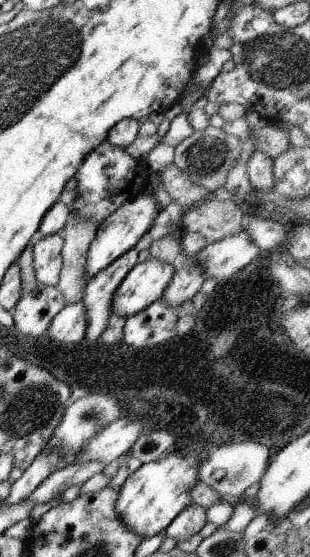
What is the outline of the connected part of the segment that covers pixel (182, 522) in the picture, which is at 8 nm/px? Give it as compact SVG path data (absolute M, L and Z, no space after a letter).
M189 502L187 506L183 506L183 510L177 516L173 517L173 520L163 531L166 536L173 538L175 541L183 541L187 540L189 536L197 534L205 523L205 510L199 504Z

